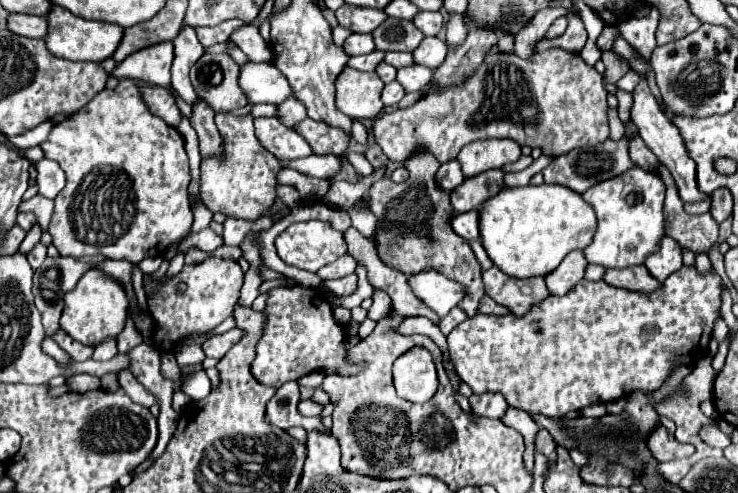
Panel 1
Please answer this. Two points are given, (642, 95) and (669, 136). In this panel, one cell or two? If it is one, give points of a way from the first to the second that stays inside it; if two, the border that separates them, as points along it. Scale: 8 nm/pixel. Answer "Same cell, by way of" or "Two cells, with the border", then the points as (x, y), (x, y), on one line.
Same cell, by way of (652, 127), (666, 137)

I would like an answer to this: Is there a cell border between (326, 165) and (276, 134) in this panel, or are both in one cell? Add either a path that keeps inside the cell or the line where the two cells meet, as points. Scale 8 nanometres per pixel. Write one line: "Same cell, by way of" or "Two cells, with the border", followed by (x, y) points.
Two cells, with the border (279, 161), (287, 160), (287, 162), (291, 162), (292, 160), (299, 160), (300, 158), (307, 158), (308, 156), (311, 156), (314, 153)

